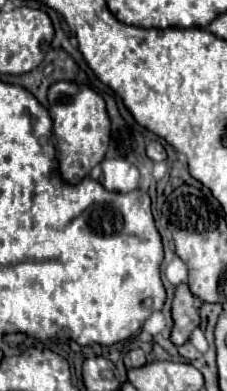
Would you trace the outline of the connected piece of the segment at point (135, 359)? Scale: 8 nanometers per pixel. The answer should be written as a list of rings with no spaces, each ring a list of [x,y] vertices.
[[[135,348],[131,352],[125,354],[125,366],[127,368],[137,368],[137,366],[143,366],[147,360],[145,360],[145,352],[141,348]]]

